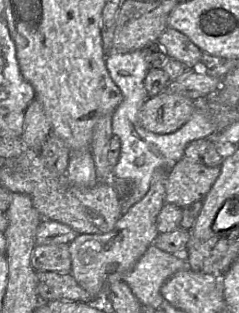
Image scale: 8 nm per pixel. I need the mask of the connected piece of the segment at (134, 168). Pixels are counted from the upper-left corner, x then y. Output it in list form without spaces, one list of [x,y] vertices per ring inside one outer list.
[[[112,49],[107,52],[107,70],[122,93],[122,102],[111,115],[111,126],[121,143],[119,160],[112,168],[113,176],[132,182],[132,191],[125,198],[120,198],[123,214],[138,203],[150,187],[152,175],[157,168],[170,171],[185,156],[187,145],[201,138],[209,138],[218,131],[214,124],[201,112],[194,112],[189,120],[177,131],[158,134],[146,130],[139,121],[139,112],[145,100],[150,97],[145,89],[144,80],[148,71],[142,50],[119,53]]]

